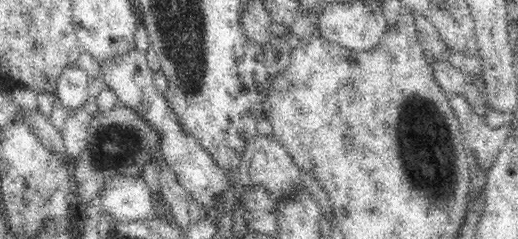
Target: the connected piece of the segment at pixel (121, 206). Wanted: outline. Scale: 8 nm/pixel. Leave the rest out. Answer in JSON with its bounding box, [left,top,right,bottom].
[98,176,153,221]

